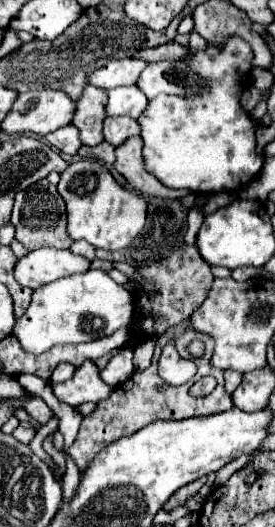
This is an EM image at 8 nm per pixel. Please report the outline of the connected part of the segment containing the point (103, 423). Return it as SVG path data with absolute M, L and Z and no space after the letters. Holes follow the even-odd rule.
M188 319L171 327L169 331L165 331L157 345L155 345L155 355L153 355L153 361L151 361L151 367L141 371L141 373L133 373L125 383L121 383L109 399L105 401L99 401L97 403L97 409L83 417L83 423L81 423L81 429L79 429L79 435L75 439L75 443L67 449L67 455L75 461L75 465L79 467L79 471L85 471L89 467L89 463L95 459L95 455L105 449L105 445L111 445L113 441L125 437L125 435L133 435L137 433L139 429L143 429L145 425L153 423L153 421L179 421L179 419L189 419L189 417L199 417L199 415L213 415L213 413L221 413L221 411L227 411L233 407L233 401L231 401L231 395L225 393L223 389L223 371L221 369L215 369L211 367L209 359L213 356L214 339L211 337L203 337L201 333L195 333L195 329L191 327L191 323ZM194 339L200 339L205 343L205 355L203 357L195 357L191 355L187 350L188 345ZM173 341L175 347L183 359L190 359L197 365L197 375L195 377L203 377L203 375L211 375L217 379L217 387L211 395L207 397L201 397L201 399L195 399L191 397L187 391L191 387L193 381L185 383L185 385L179 385L179 387L173 387L173 385L167 385L165 381L161 381L159 373L157 373L157 363L159 363L159 357L161 357L161 351L163 347Z

